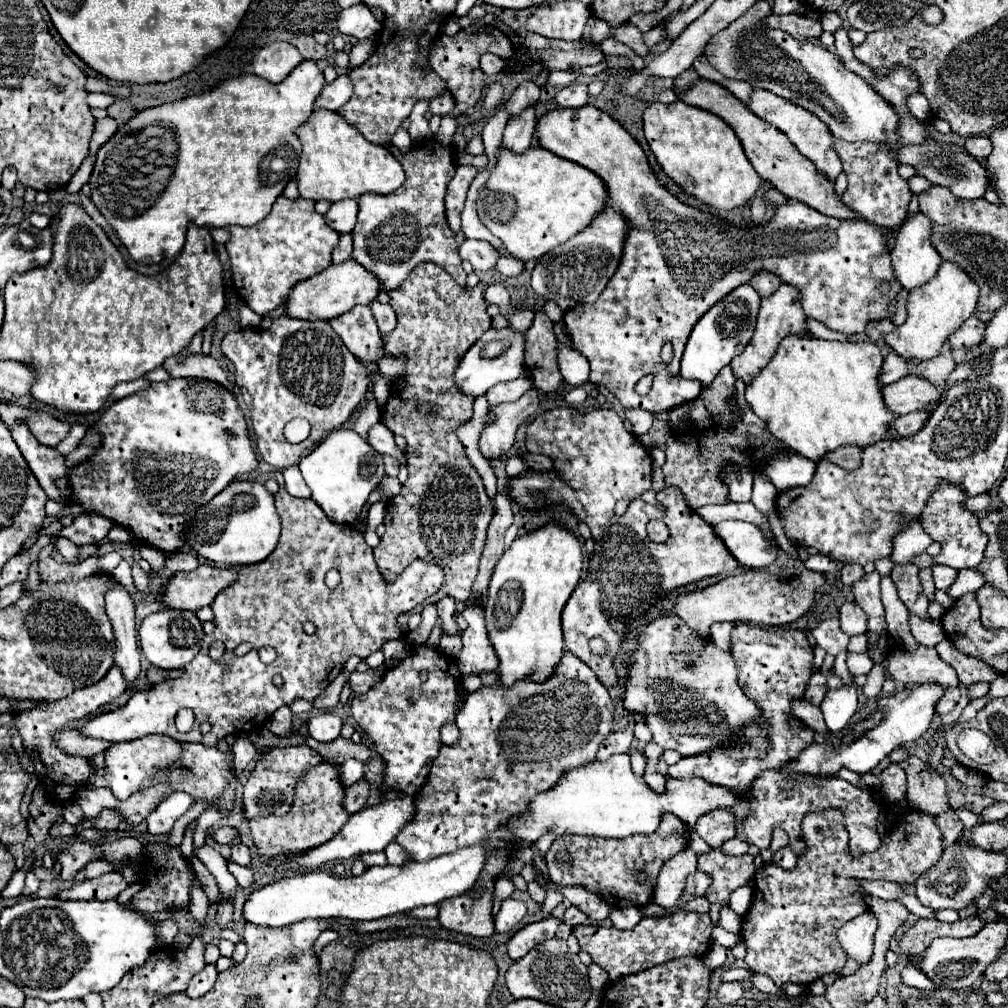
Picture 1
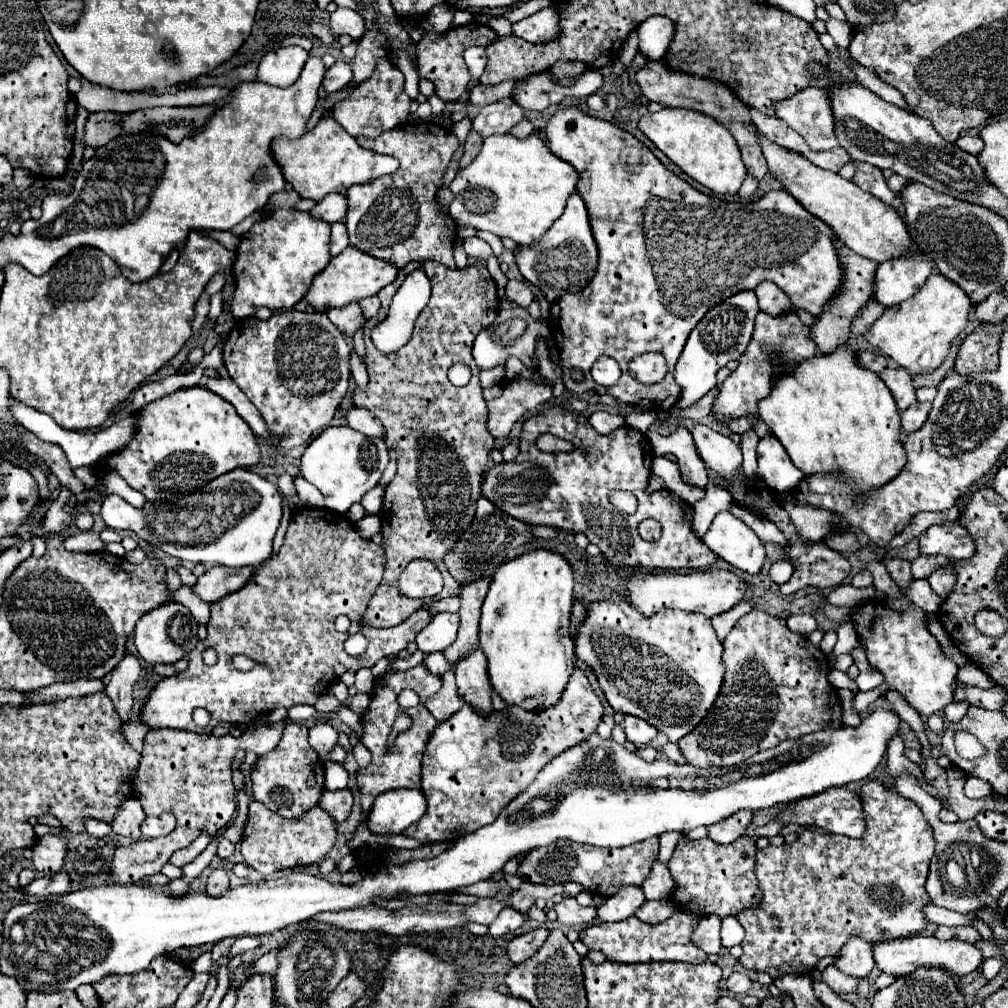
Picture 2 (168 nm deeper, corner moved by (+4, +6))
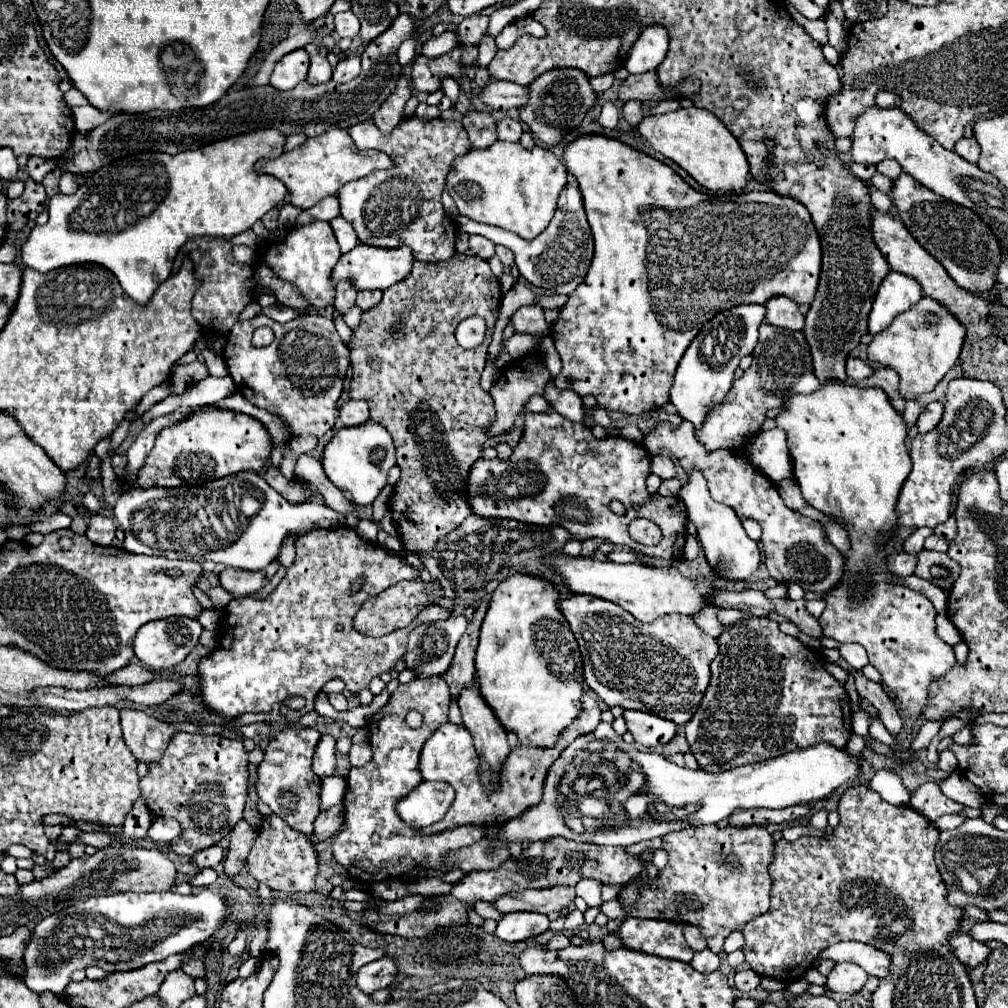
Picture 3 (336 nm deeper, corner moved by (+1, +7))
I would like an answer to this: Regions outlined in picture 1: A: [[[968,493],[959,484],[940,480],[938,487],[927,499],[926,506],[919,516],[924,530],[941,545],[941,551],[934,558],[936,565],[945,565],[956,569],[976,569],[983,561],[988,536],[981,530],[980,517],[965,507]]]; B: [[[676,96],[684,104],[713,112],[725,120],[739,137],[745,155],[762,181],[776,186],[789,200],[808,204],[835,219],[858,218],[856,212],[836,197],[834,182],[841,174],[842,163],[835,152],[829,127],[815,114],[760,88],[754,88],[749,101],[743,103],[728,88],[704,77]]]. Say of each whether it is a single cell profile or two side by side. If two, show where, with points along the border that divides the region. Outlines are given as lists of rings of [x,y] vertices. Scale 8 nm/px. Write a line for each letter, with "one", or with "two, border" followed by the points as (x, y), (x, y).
A: one
B: two, border (746, 103), (755, 114), (779, 129), (796, 149), (827, 180), (833, 183)

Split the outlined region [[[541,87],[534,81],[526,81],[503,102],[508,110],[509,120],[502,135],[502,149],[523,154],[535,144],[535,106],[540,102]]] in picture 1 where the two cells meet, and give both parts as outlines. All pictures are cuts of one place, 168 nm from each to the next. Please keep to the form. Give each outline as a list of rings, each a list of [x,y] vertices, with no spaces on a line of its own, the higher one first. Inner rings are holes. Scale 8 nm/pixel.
[[[526,81],[511,94],[511,97],[503,102],[502,107],[508,110],[509,115],[520,114],[525,107],[536,105],[540,102],[541,87],[534,81]]]
[[[529,105],[520,114],[509,117],[502,135],[502,149],[523,154],[535,144],[535,106]]]

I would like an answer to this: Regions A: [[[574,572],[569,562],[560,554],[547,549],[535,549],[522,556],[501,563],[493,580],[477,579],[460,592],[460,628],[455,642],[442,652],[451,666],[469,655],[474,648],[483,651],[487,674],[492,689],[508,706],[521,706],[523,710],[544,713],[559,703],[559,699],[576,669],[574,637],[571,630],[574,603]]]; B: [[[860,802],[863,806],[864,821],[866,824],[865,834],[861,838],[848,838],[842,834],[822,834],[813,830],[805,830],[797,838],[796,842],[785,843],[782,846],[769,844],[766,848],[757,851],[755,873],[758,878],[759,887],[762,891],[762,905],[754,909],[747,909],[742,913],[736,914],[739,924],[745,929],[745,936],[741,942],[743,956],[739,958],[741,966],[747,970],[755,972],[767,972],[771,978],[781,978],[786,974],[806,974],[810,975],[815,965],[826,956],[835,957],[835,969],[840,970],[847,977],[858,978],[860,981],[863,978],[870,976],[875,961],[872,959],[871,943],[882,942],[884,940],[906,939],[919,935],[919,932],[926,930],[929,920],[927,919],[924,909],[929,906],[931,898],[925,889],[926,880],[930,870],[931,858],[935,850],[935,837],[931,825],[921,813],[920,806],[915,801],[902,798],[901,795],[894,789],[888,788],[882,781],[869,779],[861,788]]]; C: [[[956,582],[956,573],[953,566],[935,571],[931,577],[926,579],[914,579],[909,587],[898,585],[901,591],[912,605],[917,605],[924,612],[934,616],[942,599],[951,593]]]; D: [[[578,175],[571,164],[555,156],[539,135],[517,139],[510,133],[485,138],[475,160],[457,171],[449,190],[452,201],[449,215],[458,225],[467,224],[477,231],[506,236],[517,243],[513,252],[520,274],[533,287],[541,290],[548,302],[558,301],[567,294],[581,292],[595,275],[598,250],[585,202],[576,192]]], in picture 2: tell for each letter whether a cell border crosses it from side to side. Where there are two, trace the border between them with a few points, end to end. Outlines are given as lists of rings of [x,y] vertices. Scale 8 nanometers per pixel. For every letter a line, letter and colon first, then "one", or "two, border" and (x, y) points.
A: two, border (490, 581), (481, 605), (478, 646)
B: two, border (870, 943), (862, 937), (851, 937), (837, 951), (835, 956)
C: two, border (926, 579), (928, 585), (942, 598)
D: two, border (575, 192), (566, 199), (563, 210), (555, 221), (535, 241), (528, 245), (517, 245)

